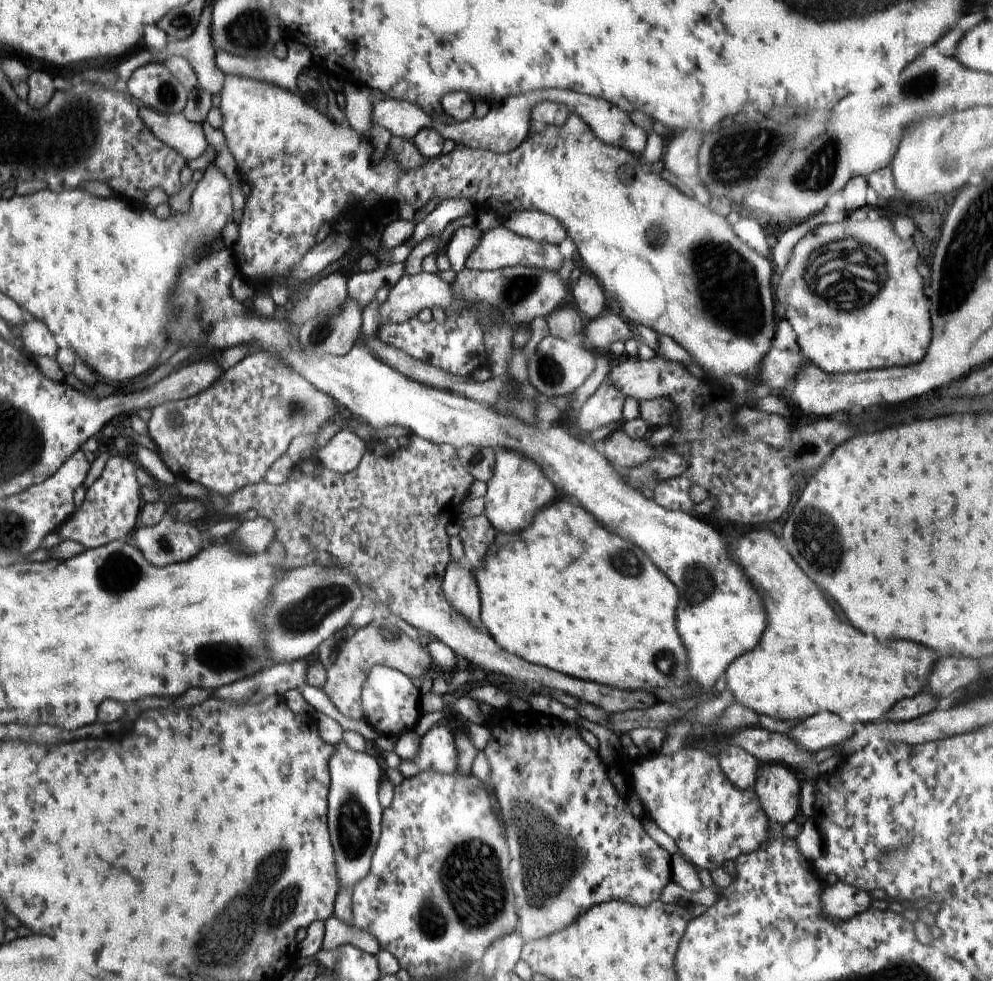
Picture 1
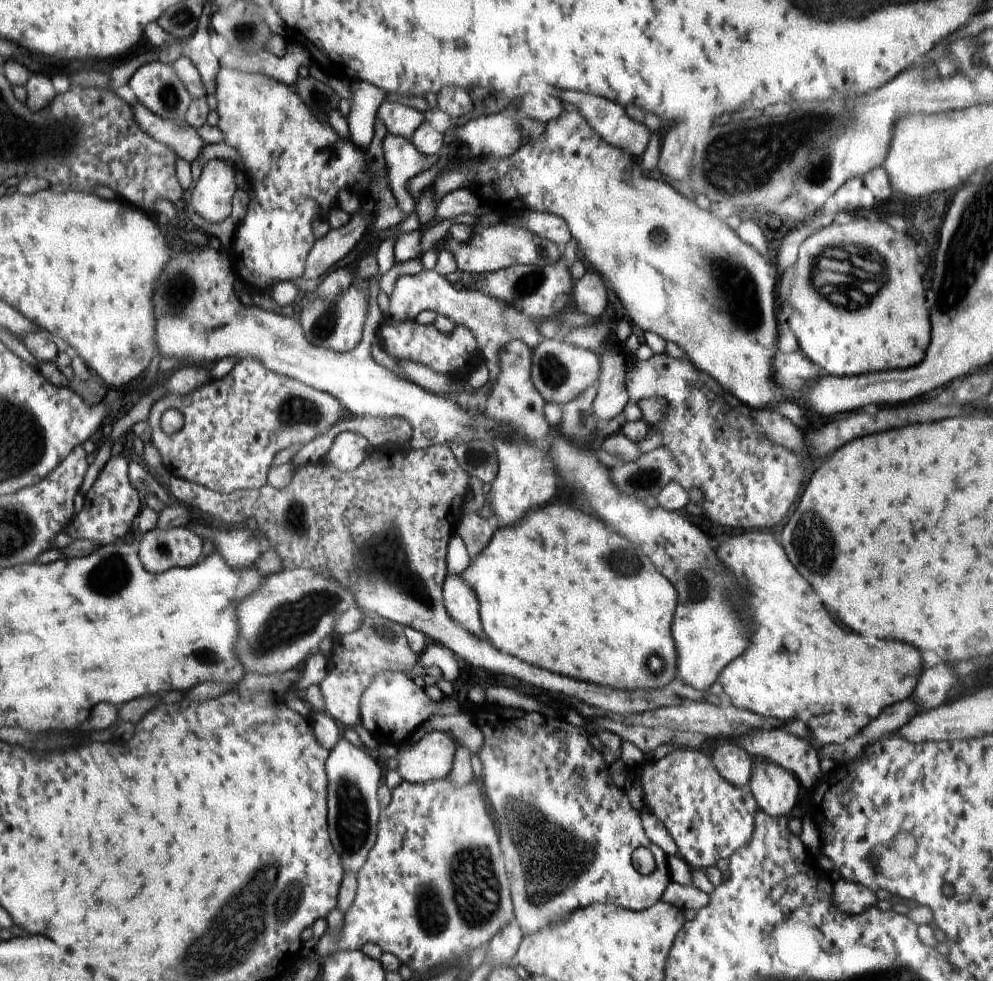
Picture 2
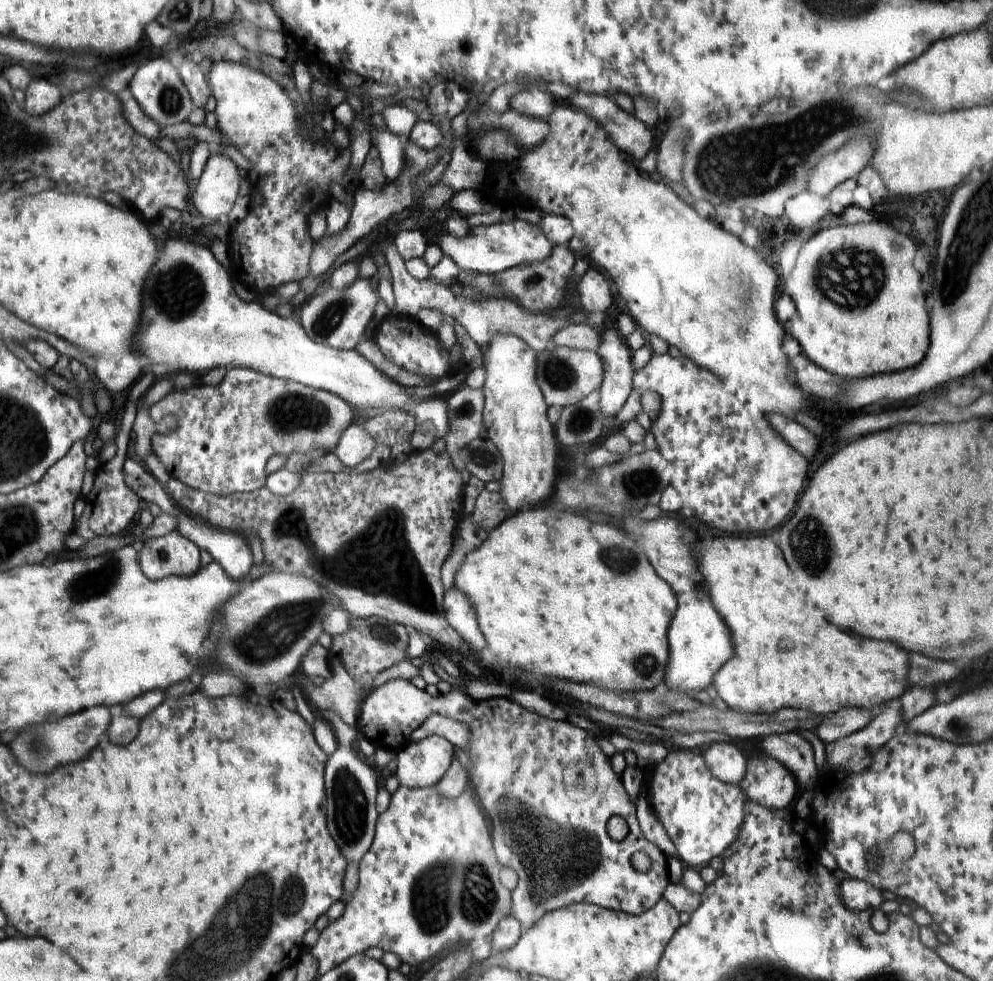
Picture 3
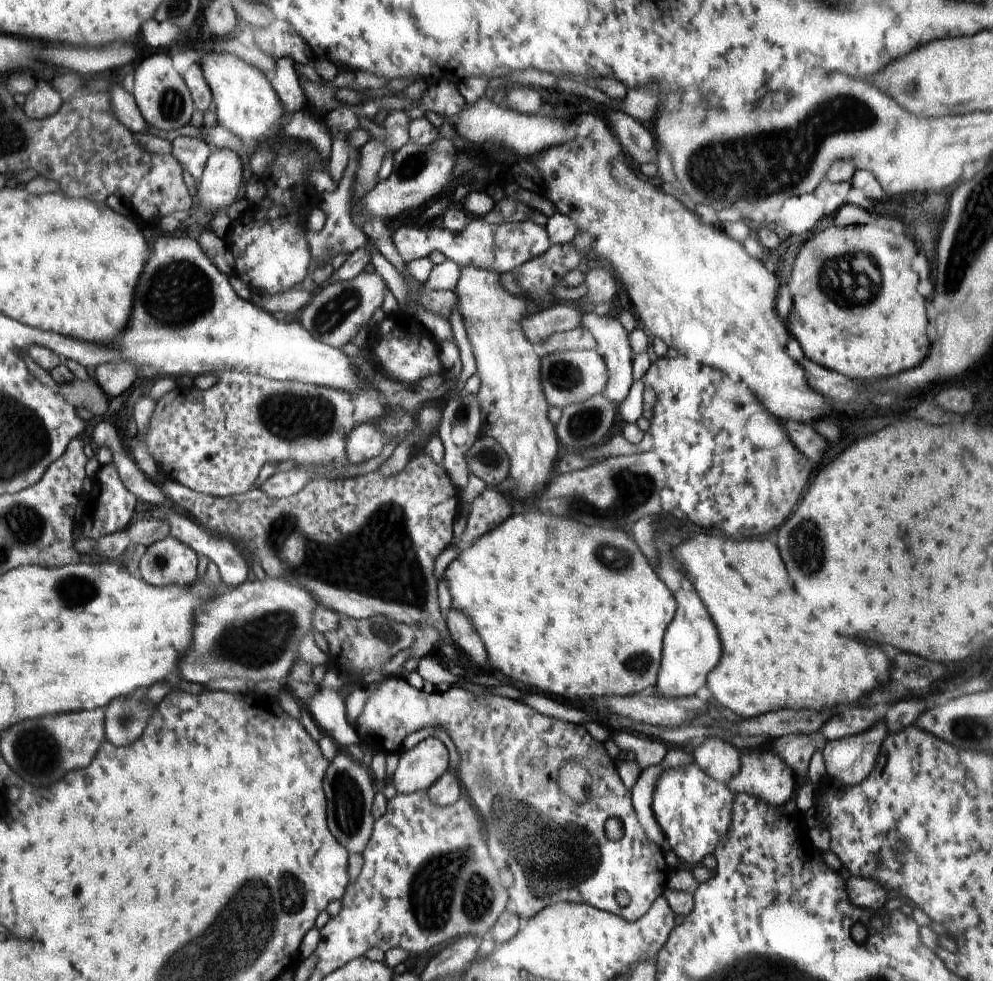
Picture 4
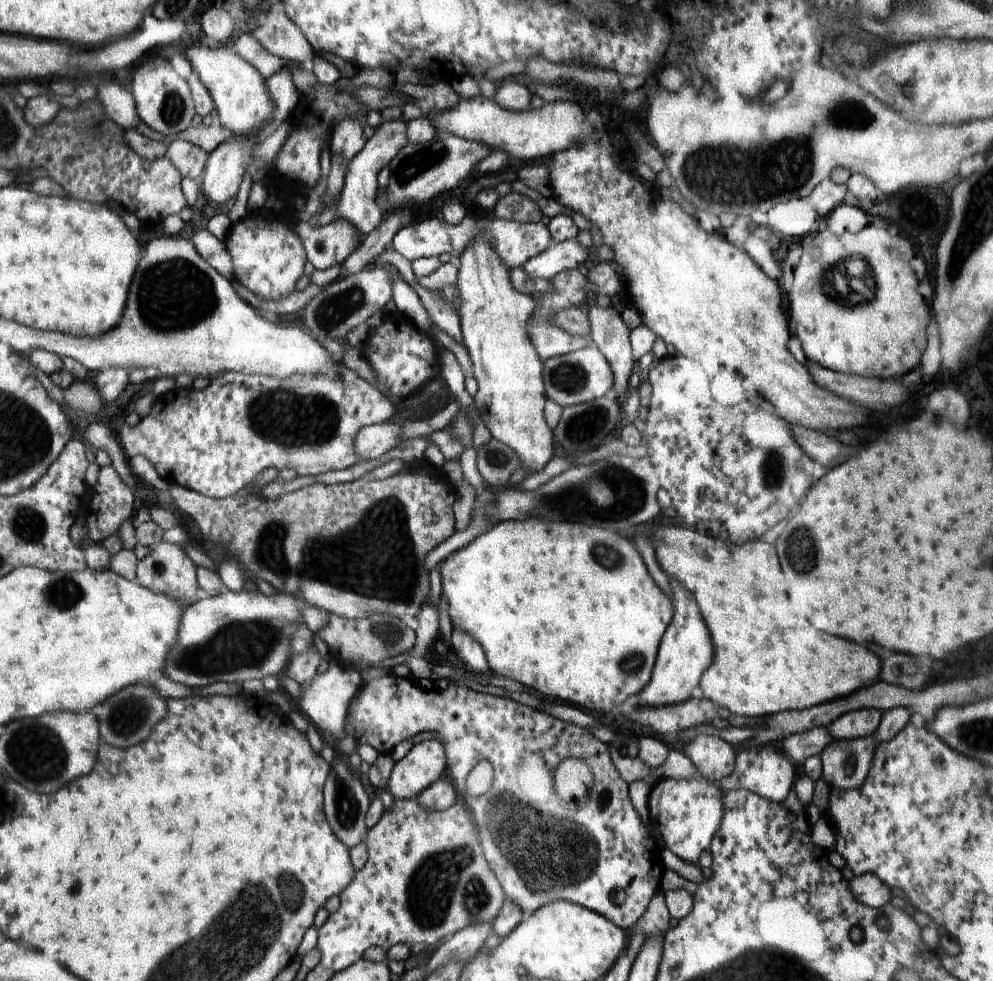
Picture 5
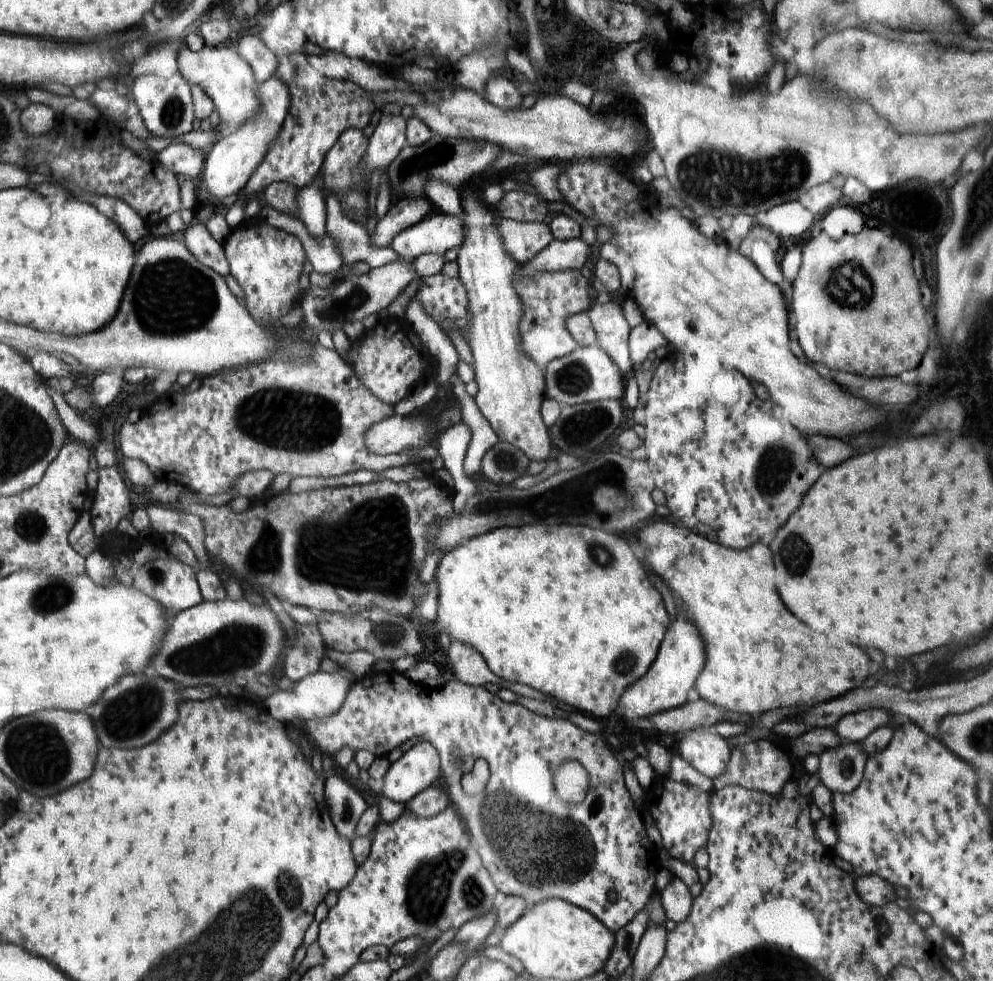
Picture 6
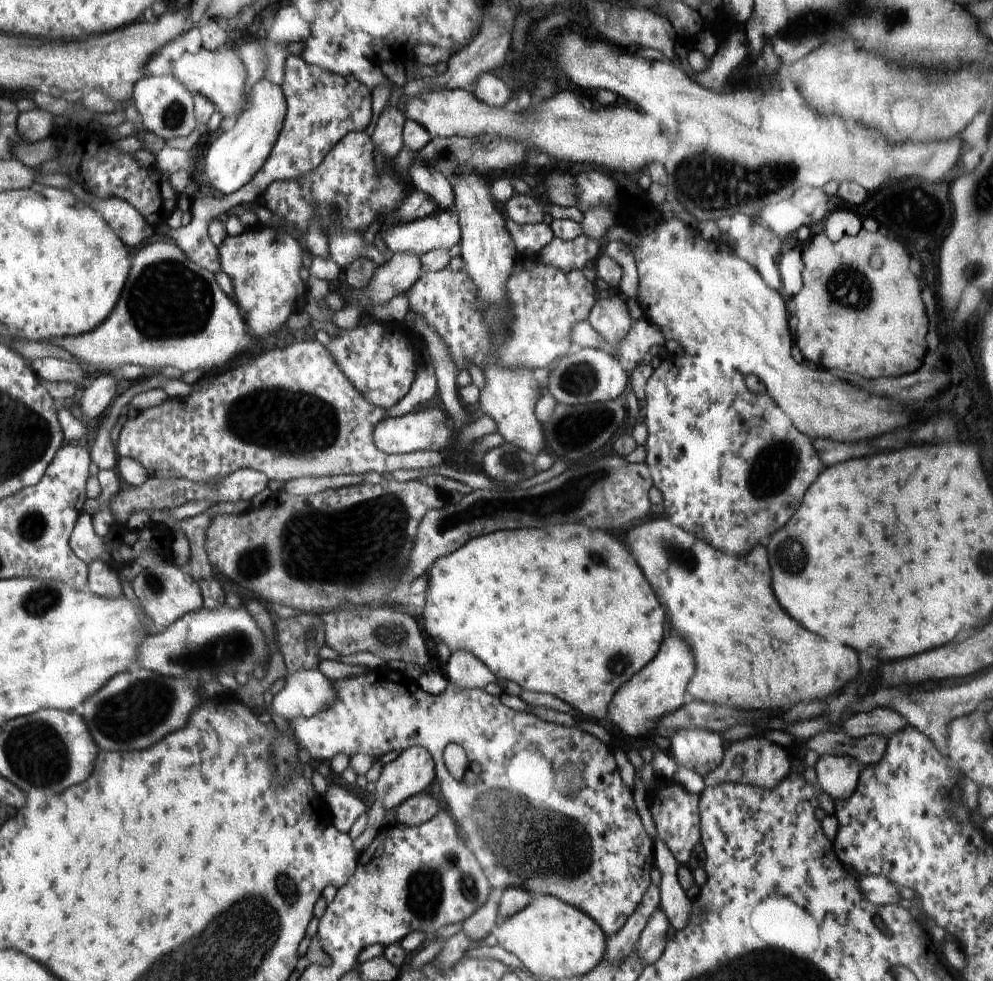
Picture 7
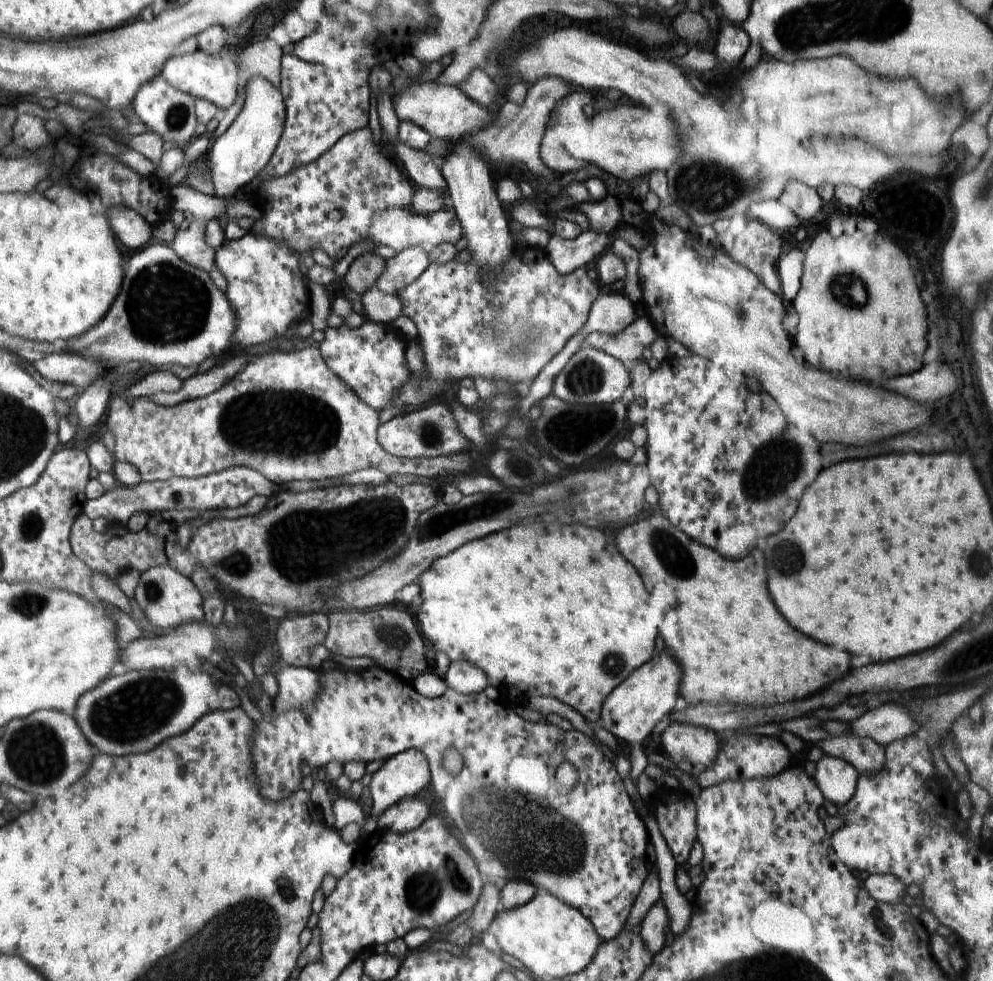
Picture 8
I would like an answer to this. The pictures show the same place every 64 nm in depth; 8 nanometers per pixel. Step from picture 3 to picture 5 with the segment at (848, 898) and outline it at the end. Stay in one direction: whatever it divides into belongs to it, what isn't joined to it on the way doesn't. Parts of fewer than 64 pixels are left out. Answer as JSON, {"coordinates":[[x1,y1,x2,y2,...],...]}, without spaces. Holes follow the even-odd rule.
{"coordinates":[[874,874,850,876,849,889,854,898,869,907,878,908,888,904,894,897,891,888]]}

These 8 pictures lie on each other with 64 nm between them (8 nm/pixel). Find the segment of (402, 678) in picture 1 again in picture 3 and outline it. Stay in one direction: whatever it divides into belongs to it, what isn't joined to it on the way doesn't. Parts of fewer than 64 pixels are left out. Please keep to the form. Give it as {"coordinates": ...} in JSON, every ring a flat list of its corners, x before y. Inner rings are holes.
{"coordinates":[[391,679,365,697,362,708,358,710,357,728,376,749,398,751,408,743,411,732,431,714,462,722,470,730,470,742,465,749,472,762,472,767,467,770,469,785,490,816,492,842,498,862,518,874,518,886,511,892,509,914,521,922,522,928,530,928,546,912,572,903,584,901,638,916,663,898,665,888,671,883,667,856,644,837,636,819,635,802,622,786,621,779,612,769,610,758,596,744,592,733,568,720,555,721,540,716,512,699,489,697,476,700,454,689,446,694,431,696,404,679],[579,773,585,777,582,786,575,781],[612,816,622,816,628,826,626,837,619,842,612,840,606,829],[634,852,644,852,650,858,650,868,646,872,639,872,632,865,630,858]]}

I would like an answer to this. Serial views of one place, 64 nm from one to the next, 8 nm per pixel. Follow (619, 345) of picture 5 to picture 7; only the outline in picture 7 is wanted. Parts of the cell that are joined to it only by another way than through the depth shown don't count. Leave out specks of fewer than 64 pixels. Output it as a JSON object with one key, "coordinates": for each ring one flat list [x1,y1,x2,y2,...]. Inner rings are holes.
{"coordinates":[[612,295,598,299,591,307,587,321,602,338,605,338,608,348,617,356,613,348,624,338,633,323,626,301]]}

